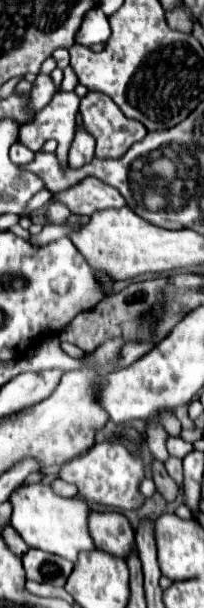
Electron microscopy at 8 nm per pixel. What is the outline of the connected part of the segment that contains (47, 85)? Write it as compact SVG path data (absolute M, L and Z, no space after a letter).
M39 73L35 83L33 83L33 89L31 89L31 107L33 107L33 111L43 109L51 101L55 91L57 91L57 87L55 87L51 75Z

